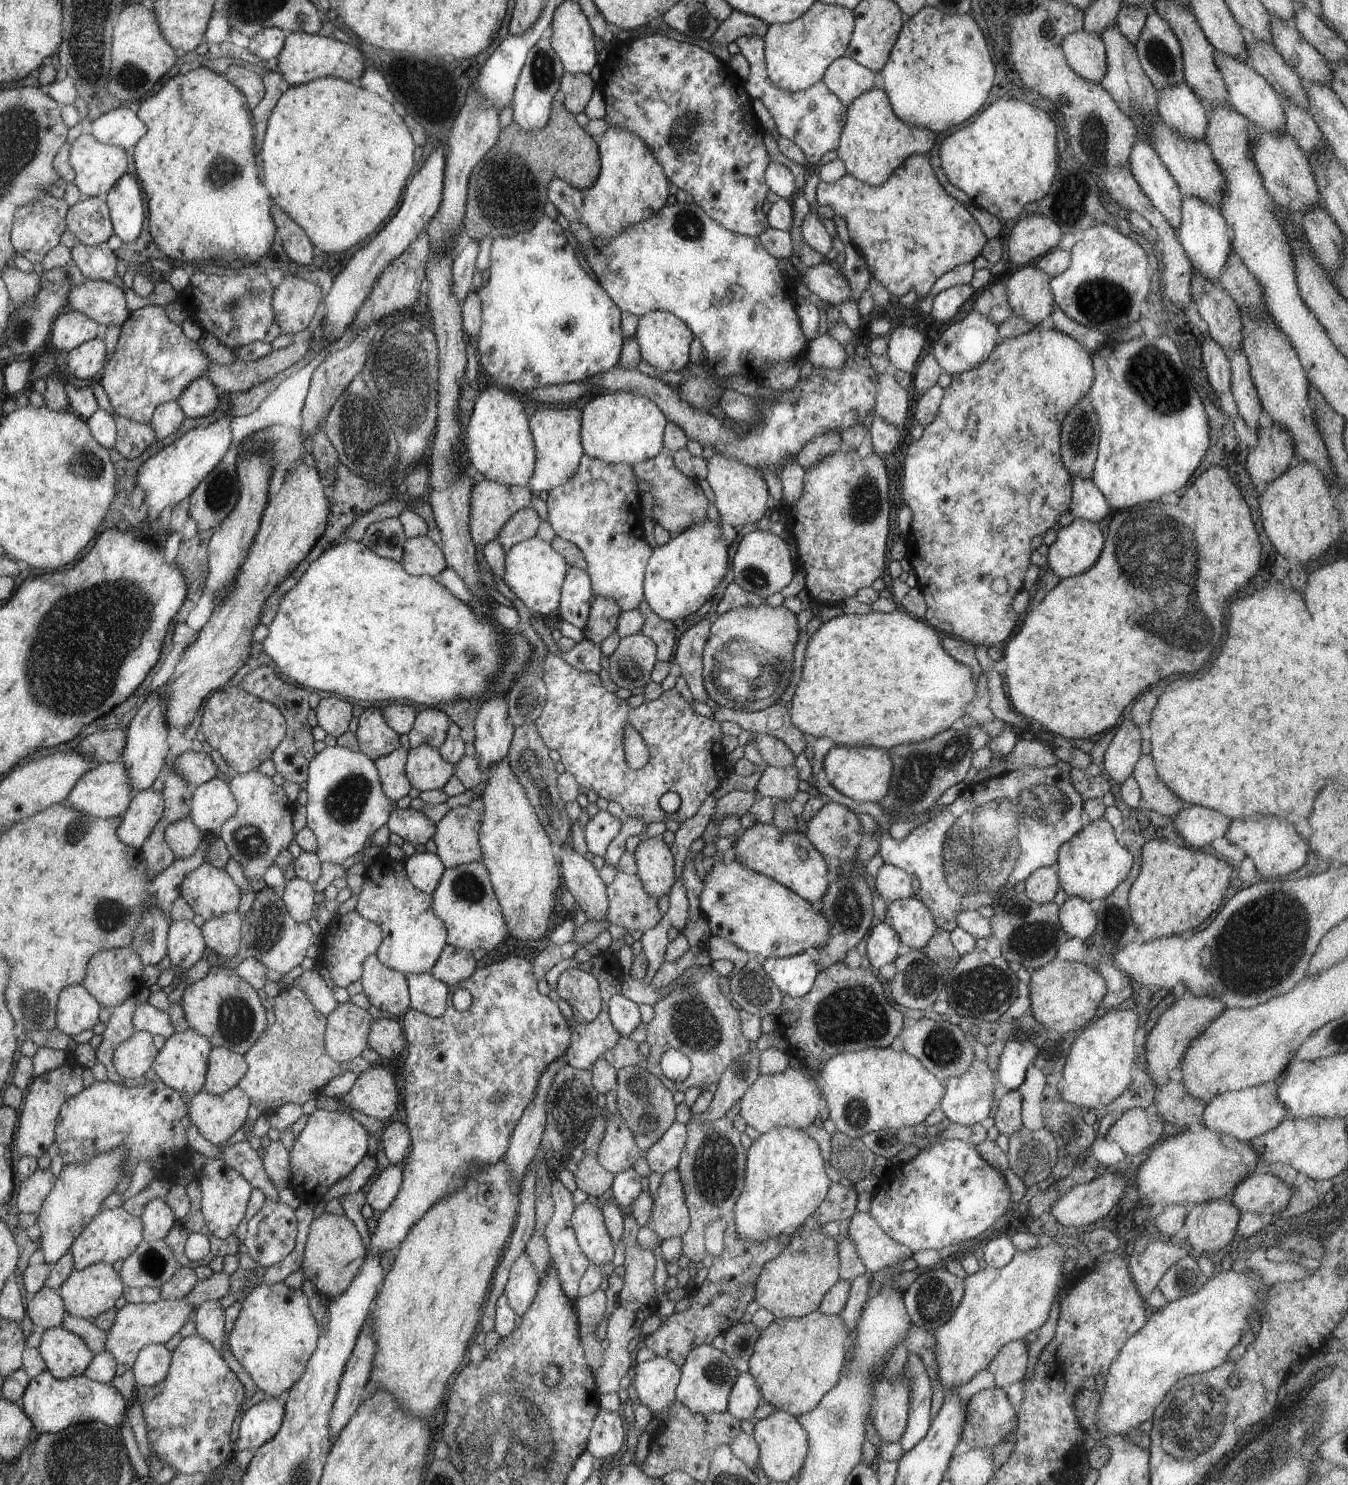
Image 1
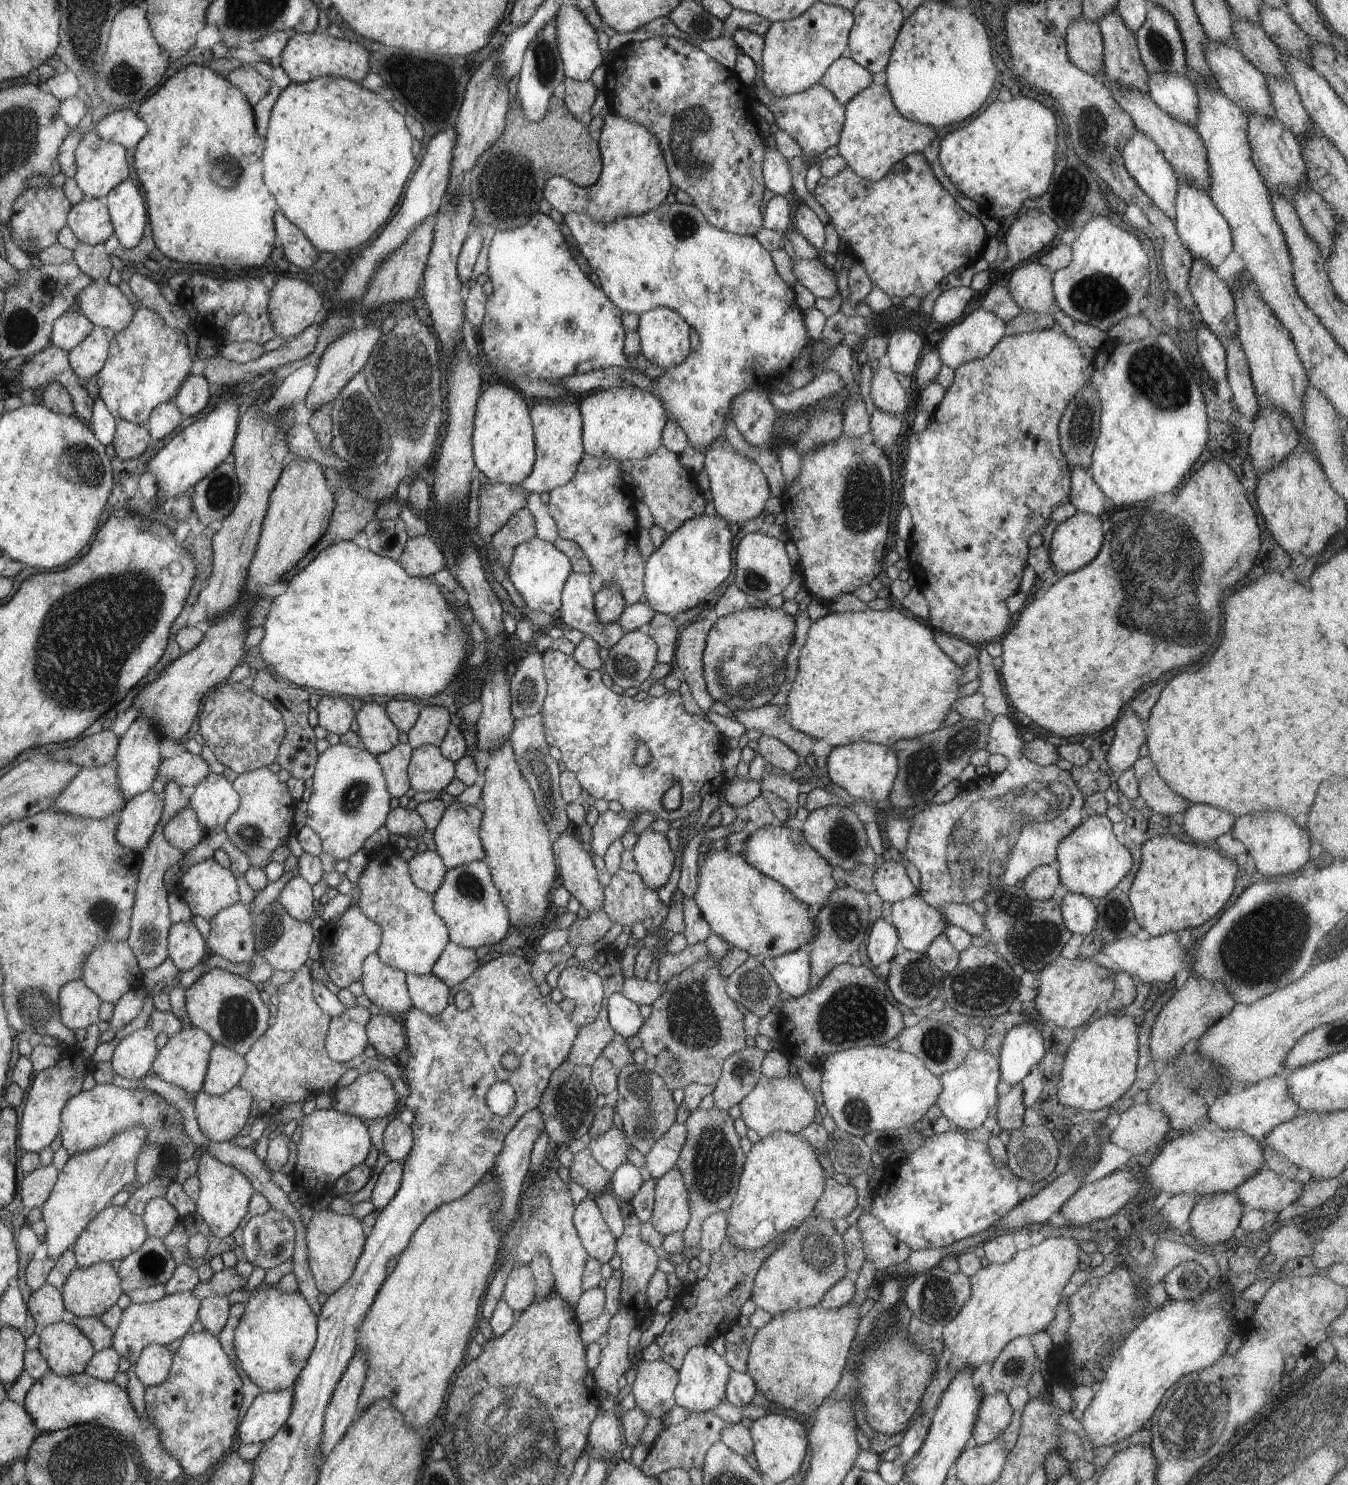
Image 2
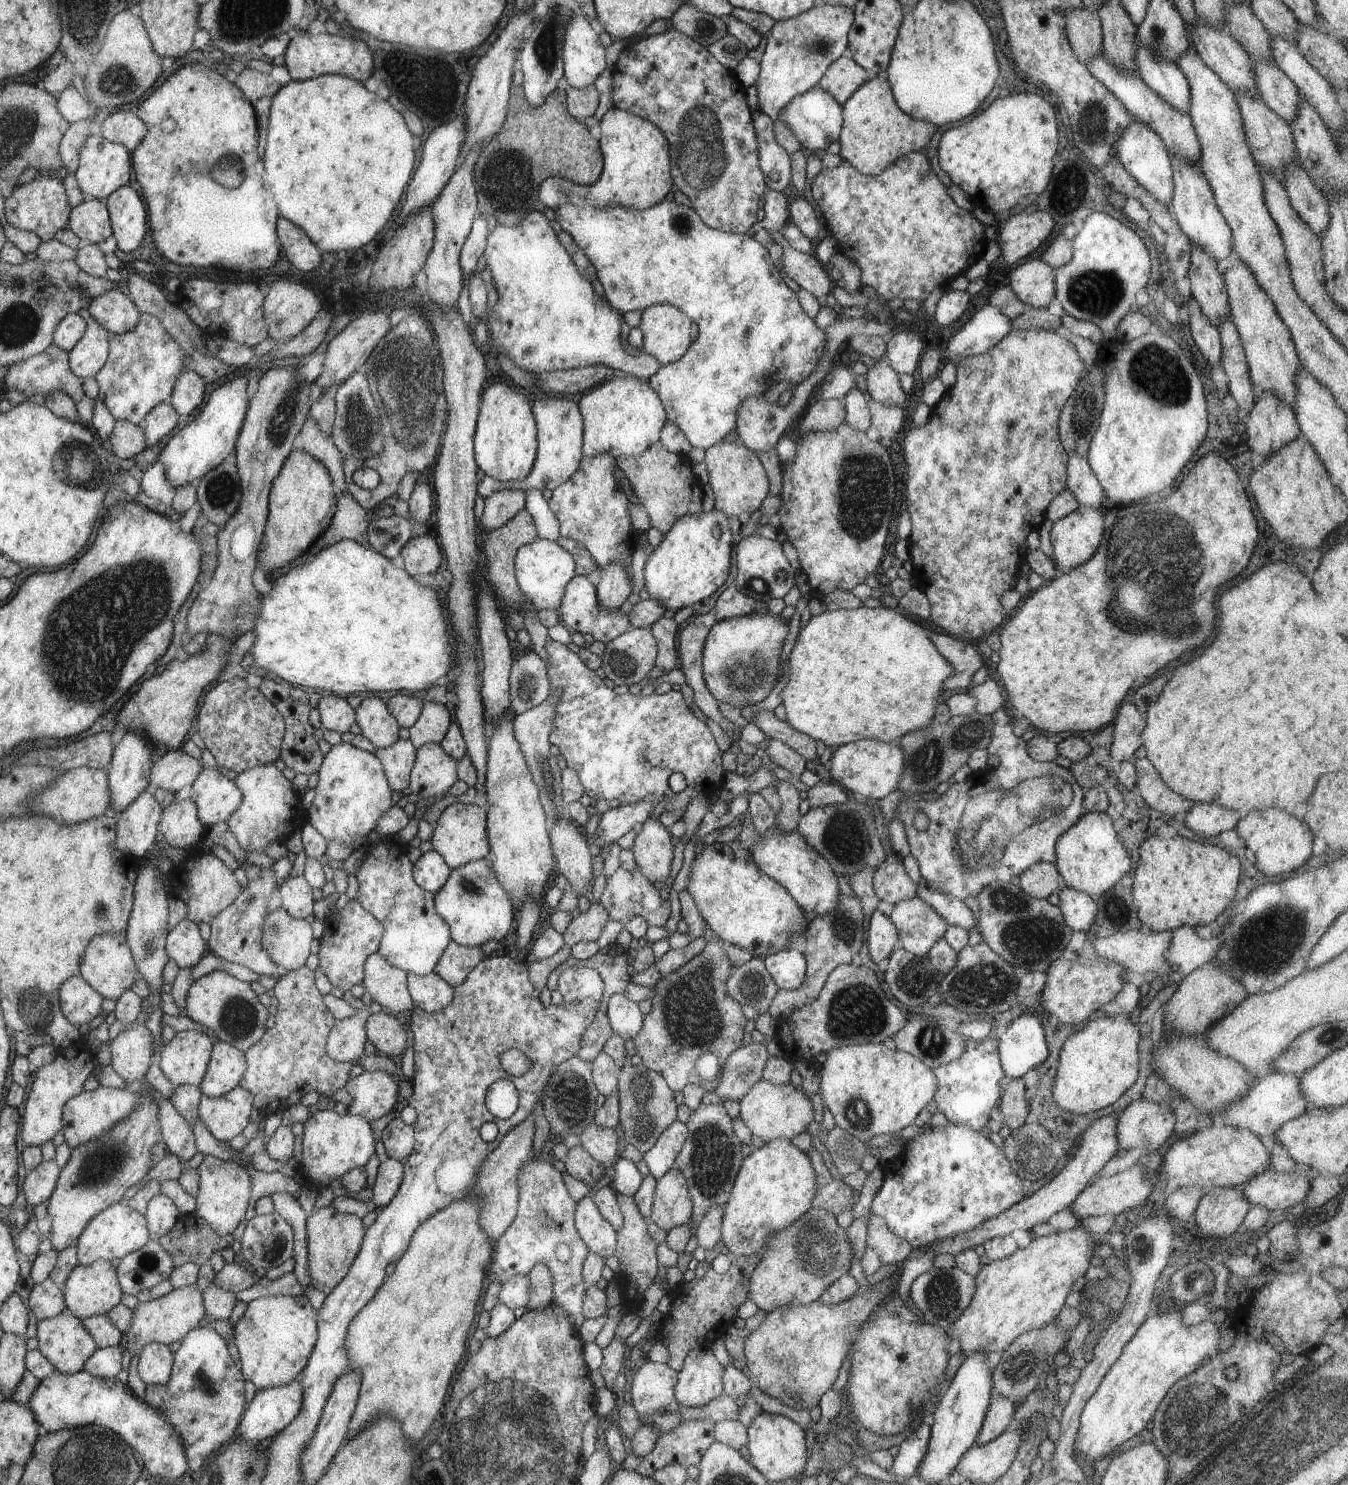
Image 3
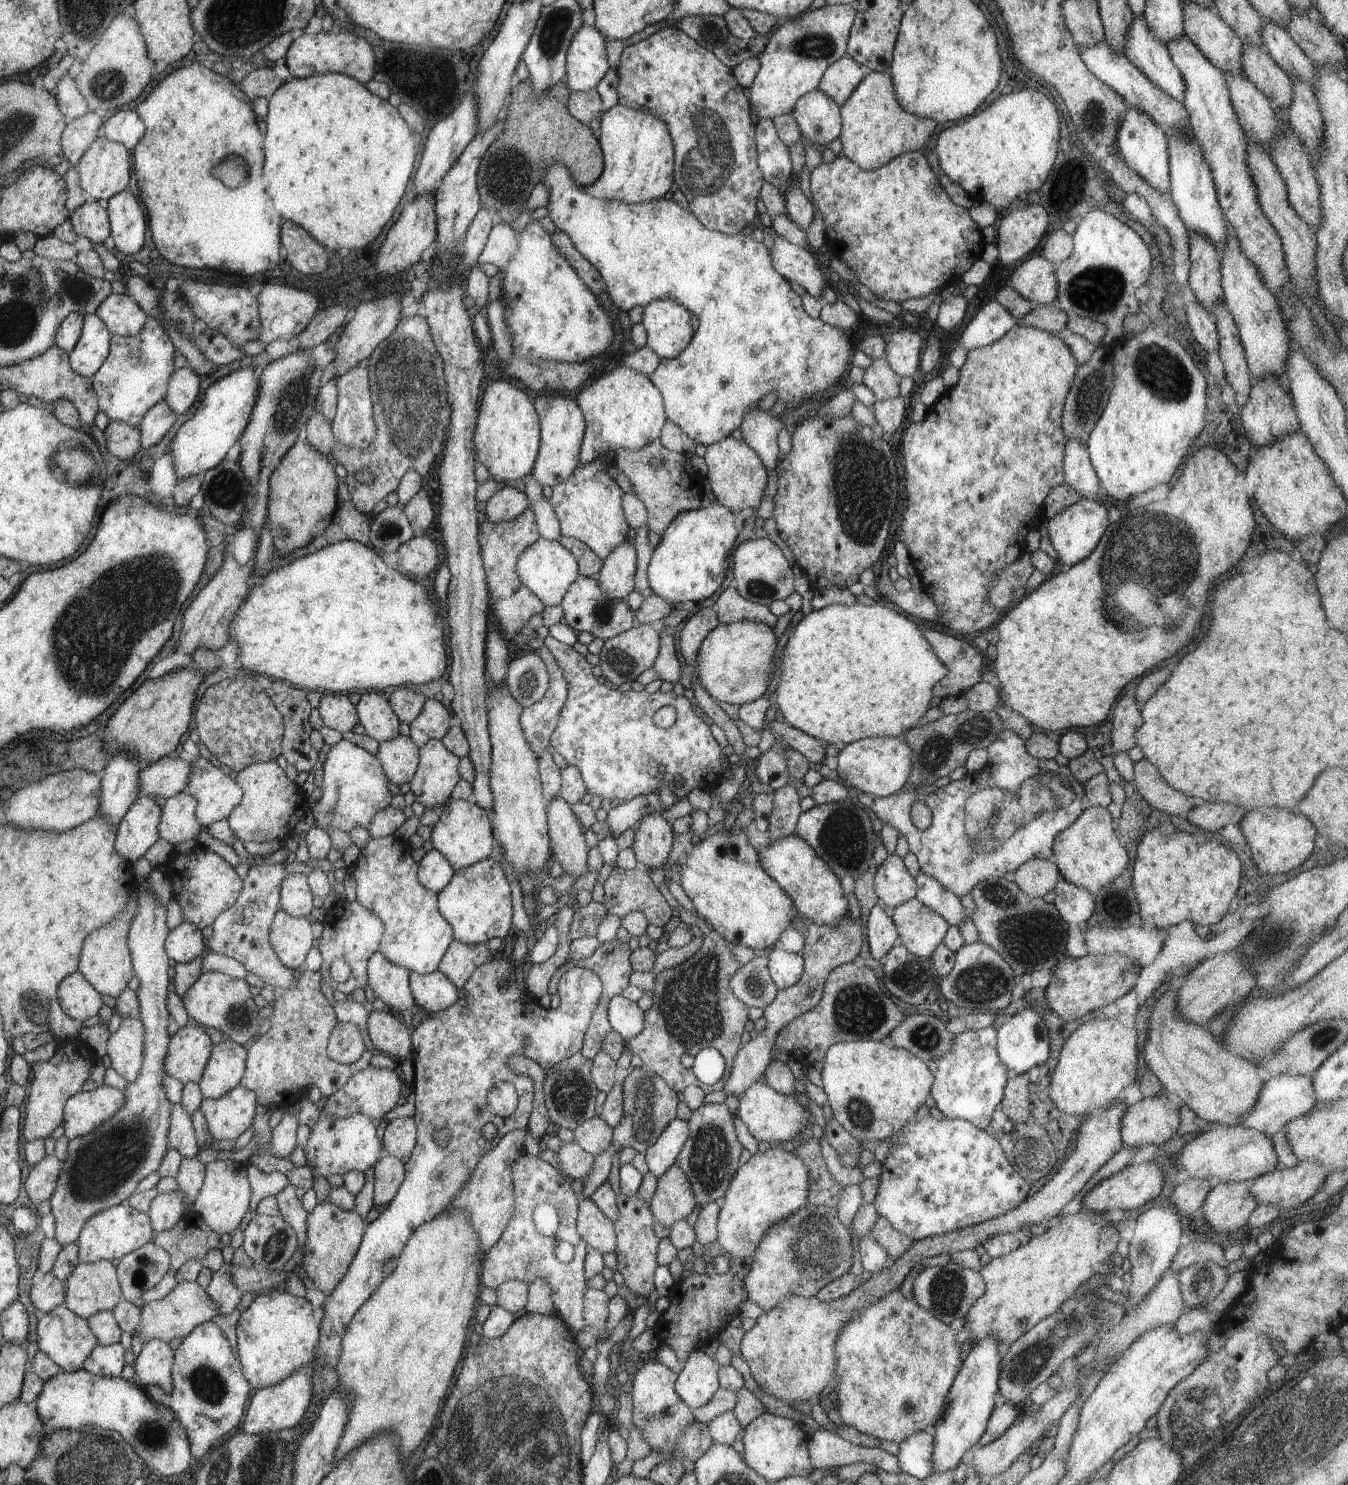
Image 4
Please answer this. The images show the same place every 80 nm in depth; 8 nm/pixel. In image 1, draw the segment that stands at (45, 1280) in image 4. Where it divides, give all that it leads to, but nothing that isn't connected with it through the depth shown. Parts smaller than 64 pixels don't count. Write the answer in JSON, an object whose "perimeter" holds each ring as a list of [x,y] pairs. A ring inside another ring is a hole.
{"perimeter":[[[42,1287],[38,1293],[28,1298],[25,1309],[33,1324],[44,1330],[61,1326],[65,1304],[57,1291]]]}

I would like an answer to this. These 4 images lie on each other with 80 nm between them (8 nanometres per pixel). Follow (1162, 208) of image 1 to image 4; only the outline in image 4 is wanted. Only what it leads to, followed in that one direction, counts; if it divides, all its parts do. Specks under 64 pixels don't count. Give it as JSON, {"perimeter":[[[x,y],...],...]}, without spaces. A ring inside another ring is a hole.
{"perimeter":[[[1127,104],[1127,113],[1116,137],[1119,155],[1124,159],[1128,168],[1131,168],[1136,175],[1146,180],[1152,188],[1155,188],[1163,195],[1169,195],[1171,189],[1167,139],[1164,131],[1150,116]]]}

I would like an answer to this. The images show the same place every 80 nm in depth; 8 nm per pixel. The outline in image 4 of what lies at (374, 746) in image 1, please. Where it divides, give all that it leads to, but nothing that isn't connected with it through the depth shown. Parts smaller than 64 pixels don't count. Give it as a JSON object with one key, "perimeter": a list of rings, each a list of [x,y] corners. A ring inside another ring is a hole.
{"perimeter":[[[367,691],[357,703],[358,716],[361,717],[361,724],[364,726],[366,735],[379,743],[394,740],[399,735],[398,727],[401,721],[397,713],[393,711],[386,692]]]}

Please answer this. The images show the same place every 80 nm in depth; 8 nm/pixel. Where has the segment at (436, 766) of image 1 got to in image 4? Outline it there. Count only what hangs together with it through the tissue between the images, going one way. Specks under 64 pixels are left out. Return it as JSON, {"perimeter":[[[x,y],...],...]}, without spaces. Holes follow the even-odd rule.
{"perimeter":[[[429,740],[420,746],[420,766],[406,789],[411,790],[426,809],[448,802],[452,789],[461,779],[460,759],[441,740]]]}

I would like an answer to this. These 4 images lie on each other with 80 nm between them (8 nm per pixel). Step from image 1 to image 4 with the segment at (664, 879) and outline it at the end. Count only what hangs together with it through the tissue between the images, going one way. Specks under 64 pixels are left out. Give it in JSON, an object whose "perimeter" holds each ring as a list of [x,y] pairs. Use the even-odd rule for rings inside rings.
{"perimeter":[[[658,813],[644,815],[635,829],[633,851],[638,863],[650,871],[662,868],[672,850],[672,828]]]}

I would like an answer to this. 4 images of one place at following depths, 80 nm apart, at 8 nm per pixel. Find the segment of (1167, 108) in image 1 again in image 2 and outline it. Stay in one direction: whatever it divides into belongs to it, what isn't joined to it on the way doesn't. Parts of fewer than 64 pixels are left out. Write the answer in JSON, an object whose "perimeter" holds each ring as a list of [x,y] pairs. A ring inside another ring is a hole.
{"perimeter":[[[1174,73],[1149,74],[1150,98],[1168,116],[1182,124],[1195,127],[1199,115],[1196,84],[1185,75]]]}

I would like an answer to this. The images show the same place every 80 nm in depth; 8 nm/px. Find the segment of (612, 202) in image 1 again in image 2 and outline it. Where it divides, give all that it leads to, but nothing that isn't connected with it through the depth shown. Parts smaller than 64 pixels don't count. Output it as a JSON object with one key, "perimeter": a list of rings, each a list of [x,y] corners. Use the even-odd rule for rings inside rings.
{"perimeter":[[[608,113],[604,120],[599,139],[604,161],[601,178],[592,186],[581,187],[560,175],[554,175],[541,191],[543,198],[564,217],[568,213],[578,213],[607,223],[625,216],[645,215],[660,207],[672,188],[673,181],[668,178],[665,155],[654,133],[616,113]]]}

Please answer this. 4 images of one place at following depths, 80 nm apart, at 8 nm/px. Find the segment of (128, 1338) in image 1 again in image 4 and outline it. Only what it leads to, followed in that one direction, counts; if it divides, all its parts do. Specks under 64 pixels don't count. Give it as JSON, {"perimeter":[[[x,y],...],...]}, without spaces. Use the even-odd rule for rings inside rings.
{"perimeter":[[[197,1281],[181,1282],[168,1296],[141,1306],[141,1319],[135,1326],[135,1332],[139,1334],[143,1343],[152,1339],[169,1343],[174,1338],[186,1338],[196,1327],[217,1315],[212,1298]]]}

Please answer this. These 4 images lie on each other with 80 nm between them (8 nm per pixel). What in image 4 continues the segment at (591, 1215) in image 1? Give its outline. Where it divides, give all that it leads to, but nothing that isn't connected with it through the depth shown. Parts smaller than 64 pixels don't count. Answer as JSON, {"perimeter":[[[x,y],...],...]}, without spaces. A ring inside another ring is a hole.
{"perimeter":[[[590,1197],[580,1202],[578,1210],[578,1222],[576,1222],[578,1234],[584,1238],[584,1242],[590,1244],[594,1250],[606,1254],[616,1250],[616,1232],[614,1223],[594,1204]]]}

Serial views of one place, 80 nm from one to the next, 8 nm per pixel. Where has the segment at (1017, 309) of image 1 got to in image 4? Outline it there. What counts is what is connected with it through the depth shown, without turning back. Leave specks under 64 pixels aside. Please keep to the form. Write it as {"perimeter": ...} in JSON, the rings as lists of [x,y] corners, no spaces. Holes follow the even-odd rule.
{"perimeter":[[[1029,256],[1018,265],[1012,276],[1012,288],[1034,305],[1052,305],[1057,298],[1056,266],[1039,256]]]}

